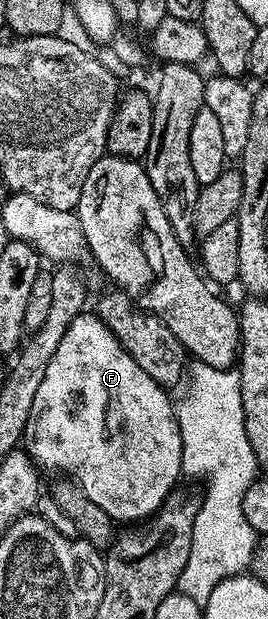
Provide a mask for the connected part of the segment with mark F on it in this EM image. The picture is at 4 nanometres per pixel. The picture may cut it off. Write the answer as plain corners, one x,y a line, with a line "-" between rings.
85,312
79,314
70,324
70,328
66,328
66,334
62,336
62,344
58,344
58,348
54,351
54,360
50,360
50,365
46,367
46,376
42,380
42,385
38,387
38,393
34,396
34,404
30,408
30,420
24,429
22,439
23,449
41,471
47,470
65,470
67,477
74,480
75,485
90,500
94,500
94,504
98,504
98,508
102,508
102,512
106,512
108,517
117,523
128,522
124,524
136,524
141,520
147,520
164,505
169,494
173,493
176,481
180,478
180,465
185,465
184,457
184,435
182,426
176,423
178,419
177,411
174,409
174,402
168,399
169,391
165,387
160,386
150,378
131,358
130,352
124,348
119,340
115,338
114,332
97,317
95,313

